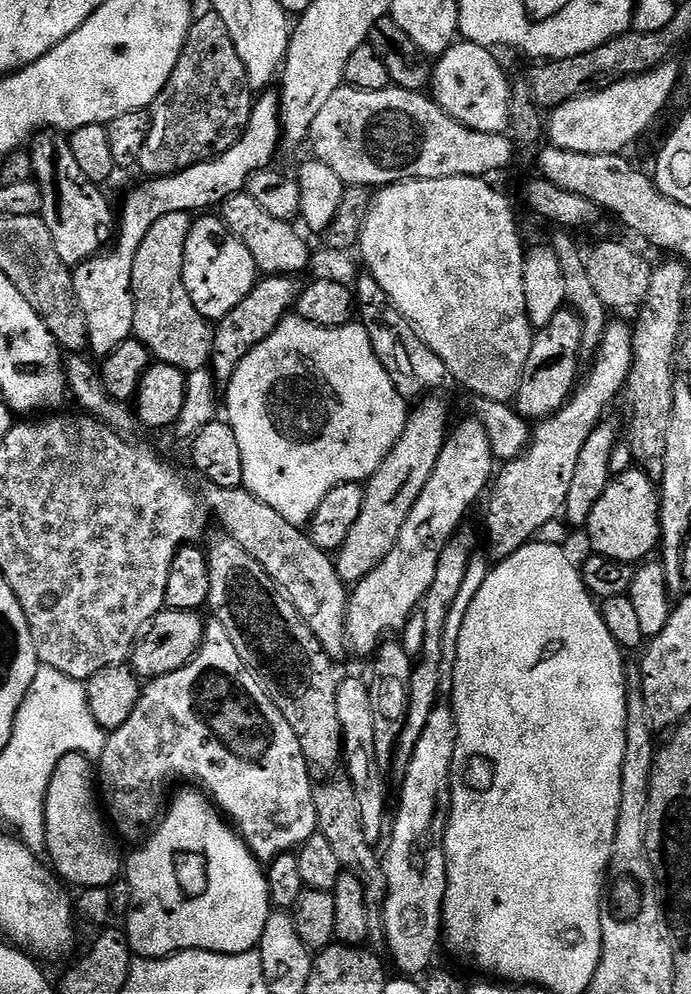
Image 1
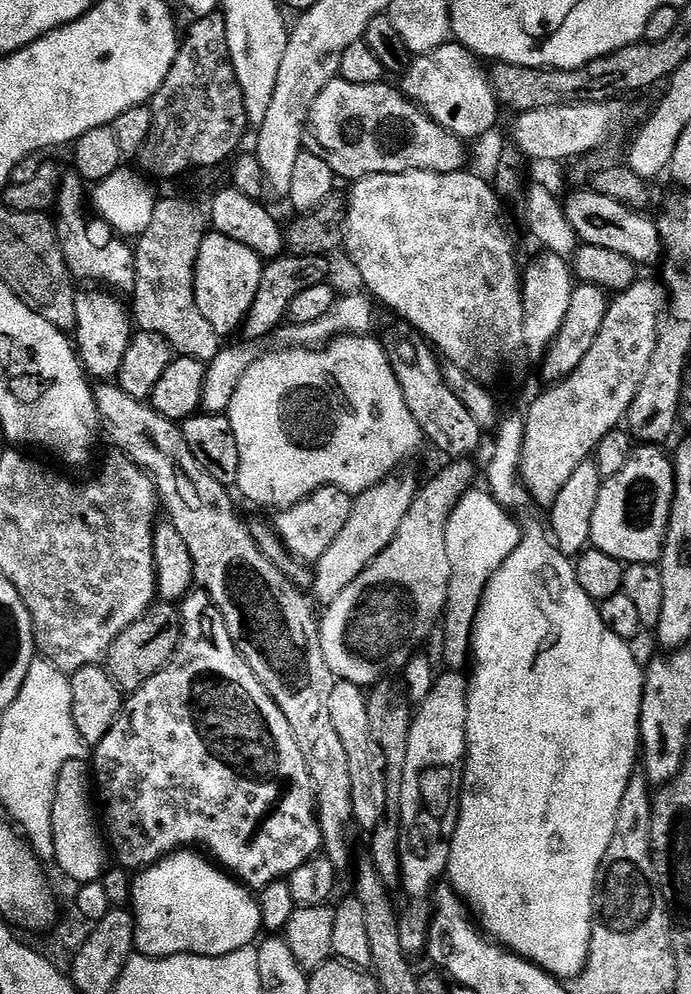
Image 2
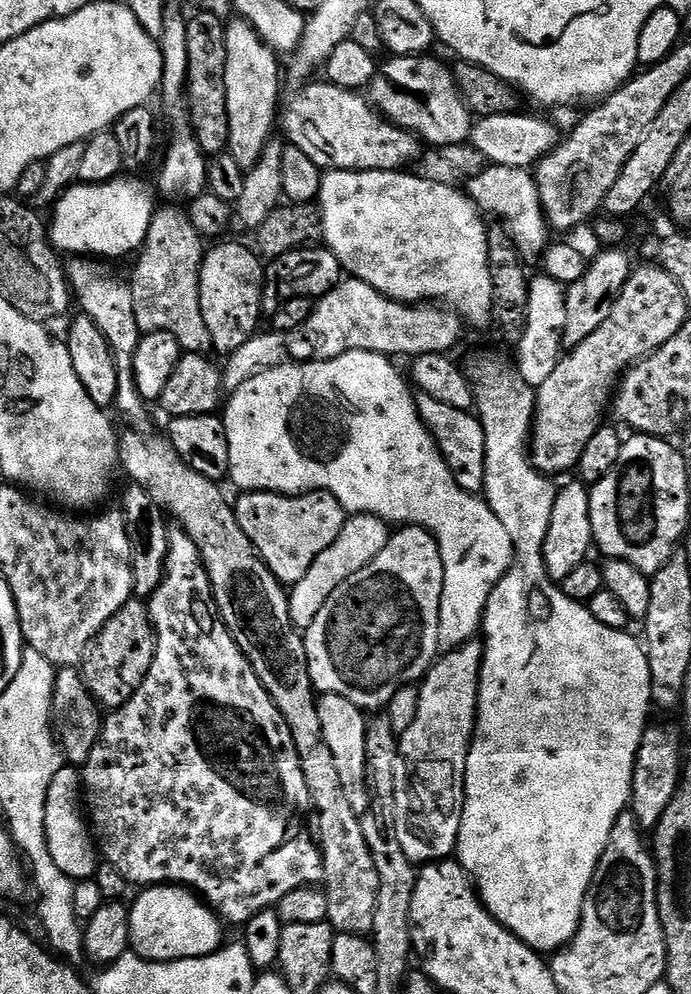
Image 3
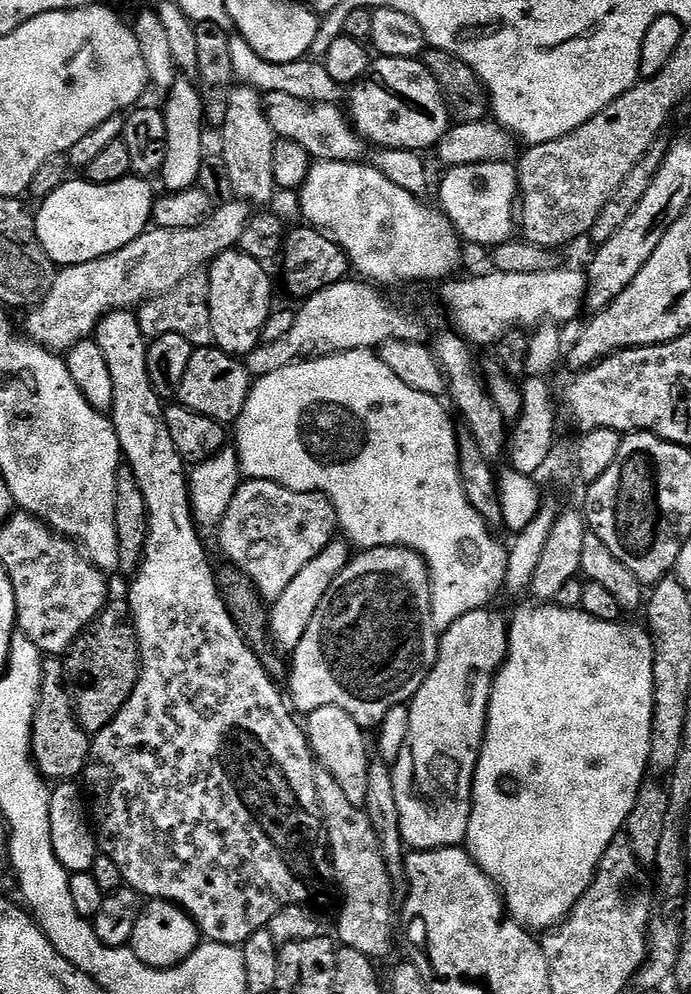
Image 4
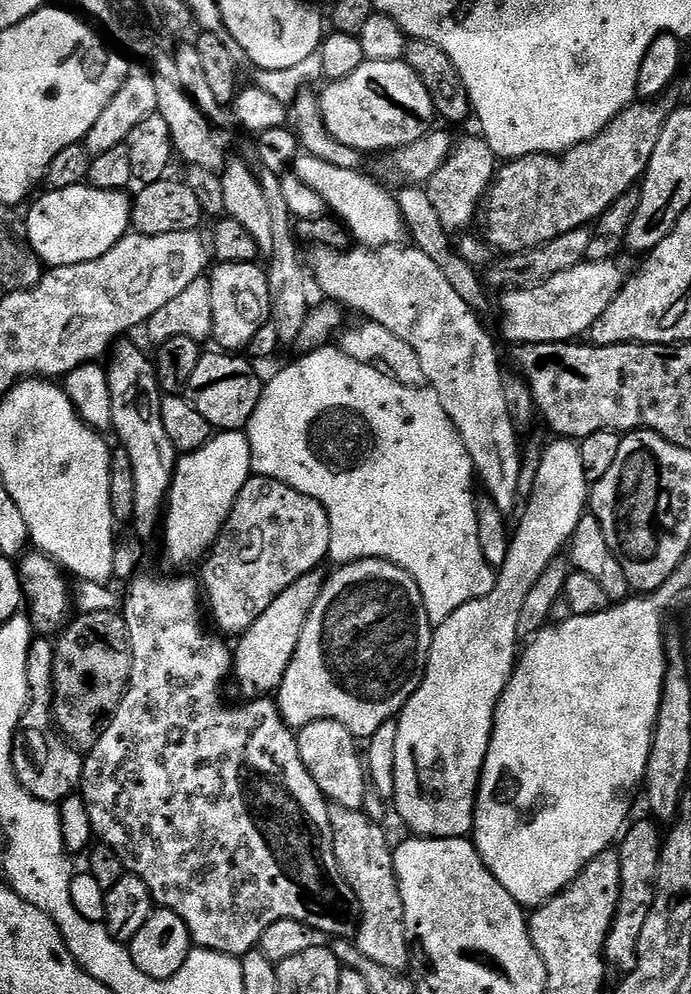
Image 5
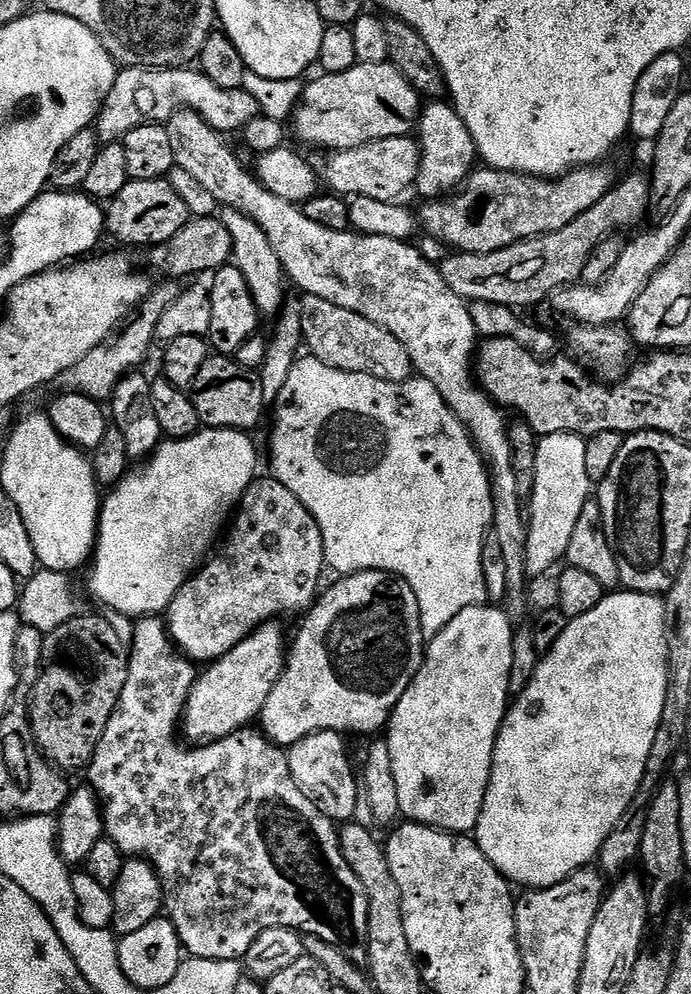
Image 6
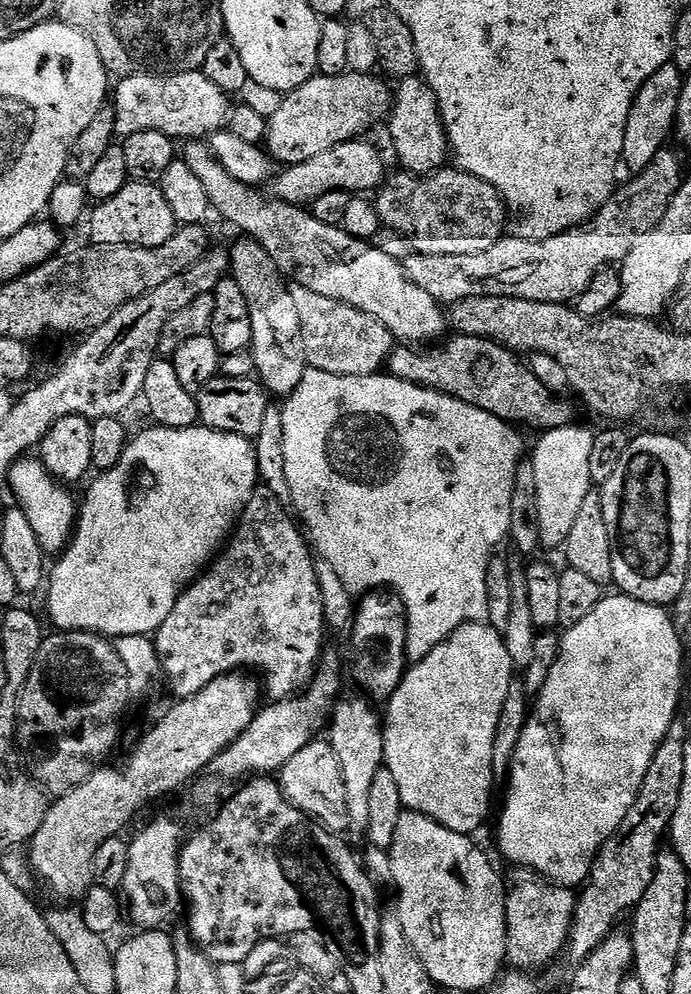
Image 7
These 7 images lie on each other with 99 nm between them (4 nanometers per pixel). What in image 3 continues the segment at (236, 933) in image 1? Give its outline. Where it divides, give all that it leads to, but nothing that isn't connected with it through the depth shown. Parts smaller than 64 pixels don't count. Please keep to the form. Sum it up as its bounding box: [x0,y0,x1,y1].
[130,884,225,960]

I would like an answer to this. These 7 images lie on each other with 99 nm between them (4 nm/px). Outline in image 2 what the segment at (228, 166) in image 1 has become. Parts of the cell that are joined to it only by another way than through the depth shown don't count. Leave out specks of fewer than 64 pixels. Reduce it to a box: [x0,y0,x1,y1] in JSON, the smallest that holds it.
[74,290,134,382]

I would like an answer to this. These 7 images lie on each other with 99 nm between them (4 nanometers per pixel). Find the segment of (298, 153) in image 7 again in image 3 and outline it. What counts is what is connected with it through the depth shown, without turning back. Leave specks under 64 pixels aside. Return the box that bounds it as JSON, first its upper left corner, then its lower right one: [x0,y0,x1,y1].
[370,54,474,147]

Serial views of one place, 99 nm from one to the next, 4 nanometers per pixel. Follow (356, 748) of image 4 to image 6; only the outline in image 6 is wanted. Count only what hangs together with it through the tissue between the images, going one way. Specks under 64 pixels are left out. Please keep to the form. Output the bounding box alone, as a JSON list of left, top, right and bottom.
[287,732,362,822]

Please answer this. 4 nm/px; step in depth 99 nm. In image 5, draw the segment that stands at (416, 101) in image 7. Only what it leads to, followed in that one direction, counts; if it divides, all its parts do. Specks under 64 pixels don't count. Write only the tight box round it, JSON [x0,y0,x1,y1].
[426,135,498,234]

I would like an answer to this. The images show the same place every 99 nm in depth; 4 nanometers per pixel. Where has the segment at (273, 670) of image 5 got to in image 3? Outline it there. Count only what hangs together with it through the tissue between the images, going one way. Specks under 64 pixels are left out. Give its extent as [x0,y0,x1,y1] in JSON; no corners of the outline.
[288,515,390,630]

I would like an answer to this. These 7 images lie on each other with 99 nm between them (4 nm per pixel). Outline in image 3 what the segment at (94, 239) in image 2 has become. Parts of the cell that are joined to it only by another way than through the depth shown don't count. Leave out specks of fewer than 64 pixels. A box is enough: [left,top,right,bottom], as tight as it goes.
[66,256,149,426]

